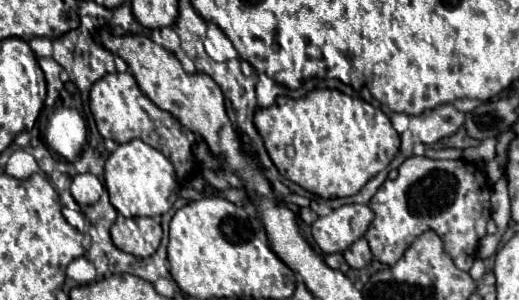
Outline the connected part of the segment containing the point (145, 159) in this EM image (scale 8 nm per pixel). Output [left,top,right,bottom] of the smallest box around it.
[104,140,176,218]

